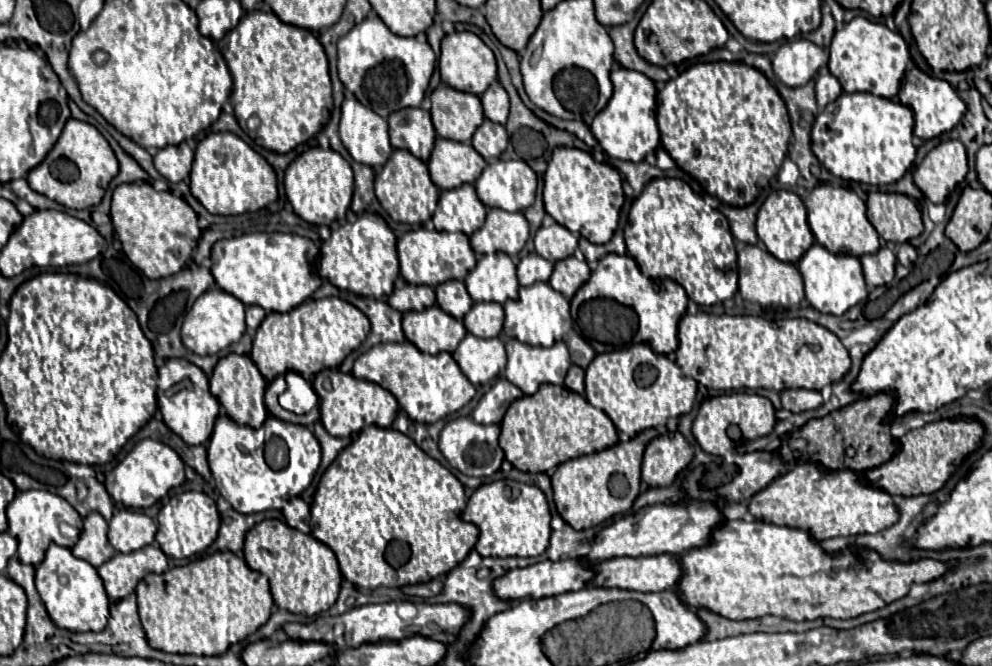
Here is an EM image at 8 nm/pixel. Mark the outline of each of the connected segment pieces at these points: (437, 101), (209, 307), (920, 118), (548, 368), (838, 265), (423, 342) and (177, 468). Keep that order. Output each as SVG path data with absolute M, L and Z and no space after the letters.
M439 85L431 93L431 119L433 119L433 127L439 137L469 143L475 129L483 123L483 107L481 107L481 101L477 95L457 91L447 85Z
M211 287L193 303L189 313L185 315L185 323L181 327L183 345L195 355L215 355L225 347L237 343L245 333L245 305L219 287Z
M917 67L907 71L903 77L903 85L899 91L899 101L913 111L915 117L915 135L921 139L933 139L941 133L951 131L965 113L965 103L961 103L959 95L953 91L953 87L943 79L933 79L919 71Z
M515 339L507 341L507 367L505 377L517 385L525 395L533 395L539 385L563 385L567 369L571 367L567 345L555 343L553 347L529 347L517 343Z
M815 243L799 261L799 271L805 283L805 297L819 313L843 315L859 301L867 299L867 285L863 279L861 263L853 255L833 255L823 245Z
M433 305L425 311L409 311L403 315L403 333L419 351L437 355L441 351L453 353L457 343L467 335L461 321L453 319L441 307Z
M143 439L115 469L106 473L104 485L115 503L121 503L125 507L145 509L157 503L161 497L165 497L169 489L183 485L183 481L185 481L185 465L181 457L161 441Z

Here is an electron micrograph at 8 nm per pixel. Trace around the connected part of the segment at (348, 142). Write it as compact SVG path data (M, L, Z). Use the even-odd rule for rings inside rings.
M345 93L345 101L341 107L341 125L339 125L339 137L349 151L349 155L363 165L369 167L381 167L387 163L389 155L393 153L393 147L389 143L389 129L387 121L379 117L375 111L369 111L369 107L357 103L357 99L349 93Z

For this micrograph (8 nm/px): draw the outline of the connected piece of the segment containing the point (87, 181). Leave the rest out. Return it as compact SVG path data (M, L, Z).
M69 119L55 147L49 151L49 155L41 165L29 171L27 181L33 191L49 197L51 201L67 209L87 209L101 203L105 189L109 187L109 181L117 173L119 173L117 157L111 151L109 143L103 139L103 135L89 123Z

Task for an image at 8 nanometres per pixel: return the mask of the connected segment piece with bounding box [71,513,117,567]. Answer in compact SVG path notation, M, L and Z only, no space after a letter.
M93 513L83 519L83 533L79 535L79 541L71 553L93 567L101 567L117 553L107 539L107 521L101 515Z

